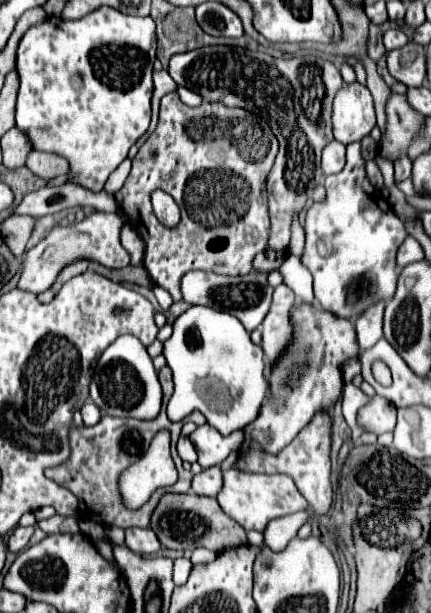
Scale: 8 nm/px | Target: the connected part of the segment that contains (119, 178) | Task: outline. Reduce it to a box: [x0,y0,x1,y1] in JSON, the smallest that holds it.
[103,159,131,195]

